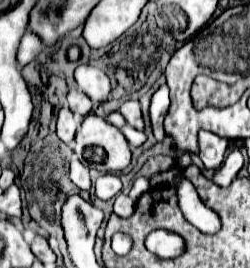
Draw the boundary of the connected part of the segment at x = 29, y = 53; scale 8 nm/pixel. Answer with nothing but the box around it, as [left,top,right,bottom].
[17,33,45,68]

